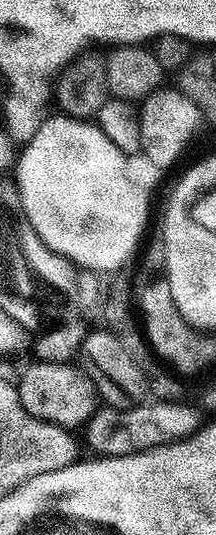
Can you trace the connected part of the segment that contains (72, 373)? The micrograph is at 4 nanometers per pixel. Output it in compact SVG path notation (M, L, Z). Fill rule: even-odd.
M31 361L27 368L23 367L18 372L17 386L24 409L33 417L58 427L82 428L97 410L97 392L93 381L84 373L82 366L74 362Z

